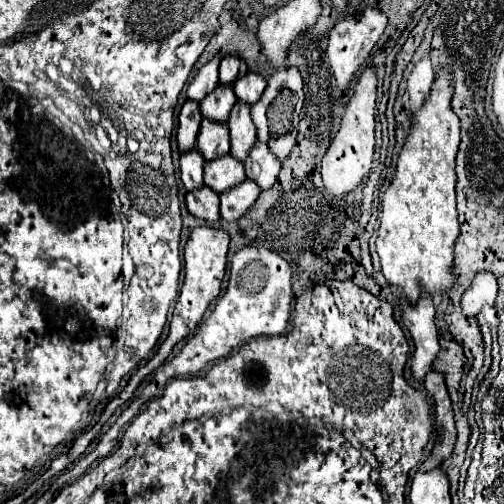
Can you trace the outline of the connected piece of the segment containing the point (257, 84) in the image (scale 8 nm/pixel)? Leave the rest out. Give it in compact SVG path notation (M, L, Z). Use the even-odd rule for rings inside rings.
M248 73L244 75L244 79L240 79L240 83L234 83L234 95L238 103L254 105L260 99L264 87L266 87L266 79L262 75Z

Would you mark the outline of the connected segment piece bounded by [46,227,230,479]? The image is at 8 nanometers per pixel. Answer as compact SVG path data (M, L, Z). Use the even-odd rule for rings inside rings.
M196 227L196 229L192 231L192 235L190 235L190 239L188 239L188 243L186 243L186 247L184 247L184 283L182 283L182 289L180 289L178 301L176 301L176 305L174 305L174 313L172 313L170 333L168 333L168 337L160 343L156 355L154 355L154 357L152 357L144 367L140 367L140 369L130 377L130 381L126 383L126 387L124 387L124 389L122 389L122 391L120 391L120 393L118 393L118 395L116 395L116 397L106 405L106 409L102 411L100 419L98 419L98 422L92 427L92 429L79 436L73 442L68 454L61 455L51 463L50 468L46 471L46 475L50 475L50 479L57 473L62 472L64 468L66 469L67 466L73 464L78 460L80 455L86 452L88 446L95 439L96 435L100 434L104 423L112 417L112 413L114 413L120 405L124 405L124 403L132 397L132 393L134 393L136 387L142 383L142 379L144 379L148 373L152 373L156 367L160 367L160 365L166 361L166 357L171 354L174 345L176 345L178 341L182 341L182 339L184 339L192 329L196 329L198 321L204 317L204 311L208 309L208 305L210 305L210 303L218 297L218 293L220 293L220 285L222 285L224 271L226 271L226 253L228 253L228 243L230 243L230 237L228 237L228 233L222 231L222 229Z

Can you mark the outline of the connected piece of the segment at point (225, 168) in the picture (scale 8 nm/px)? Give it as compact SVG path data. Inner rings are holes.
M224 155L224 159L214 159L212 163L206 163L204 167L204 183L218 195L236 187L244 181L244 165L236 159L230 159L230 155Z

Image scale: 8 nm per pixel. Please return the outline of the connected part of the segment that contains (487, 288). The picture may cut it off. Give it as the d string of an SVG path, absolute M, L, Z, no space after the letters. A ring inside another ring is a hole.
M480 273L474 277L472 285L462 295L462 311L466 315L478 315L484 305L494 305L498 295L498 283L492 273Z

